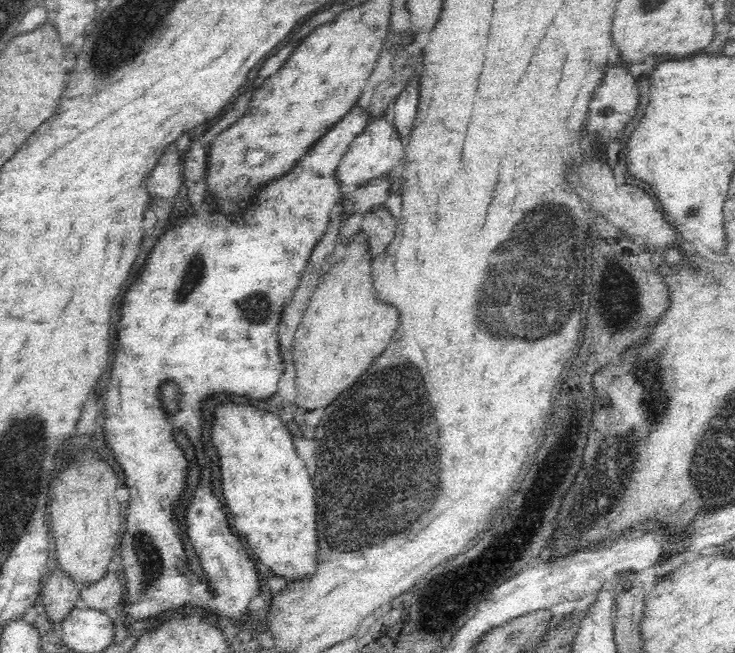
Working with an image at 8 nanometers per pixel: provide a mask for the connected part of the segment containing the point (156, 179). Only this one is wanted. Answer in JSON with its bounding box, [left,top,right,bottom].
[147,145,184,200]

